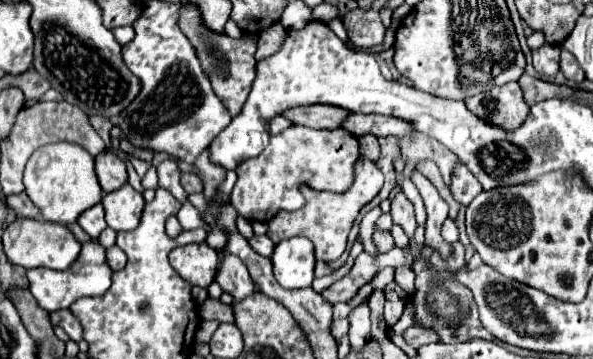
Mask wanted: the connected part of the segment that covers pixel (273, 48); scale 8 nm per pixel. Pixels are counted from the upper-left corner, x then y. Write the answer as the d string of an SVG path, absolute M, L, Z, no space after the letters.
M275 22L267 32L263 32L263 34L259 36L255 58L257 58L257 60L269 58L273 52L277 52L277 50L281 48L285 36L287 36L287 32L283 32L283 26L279 26L279 22Z

